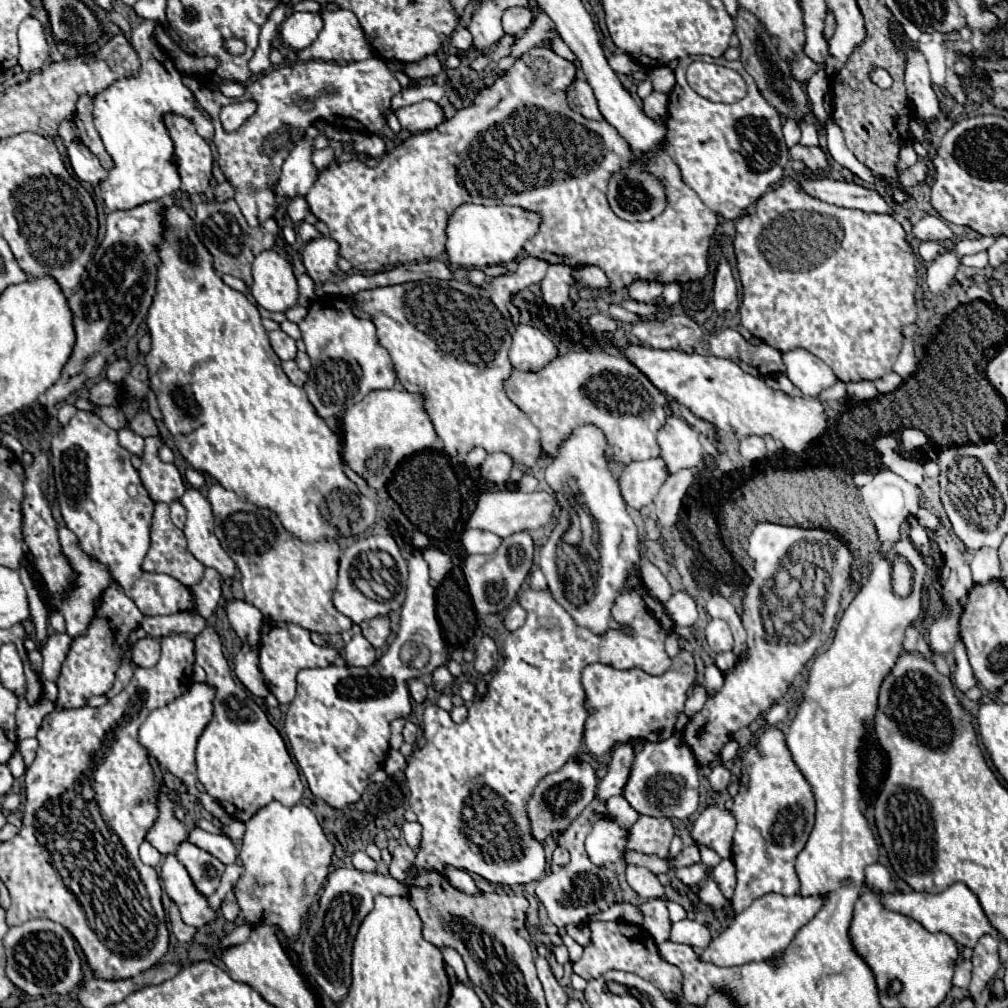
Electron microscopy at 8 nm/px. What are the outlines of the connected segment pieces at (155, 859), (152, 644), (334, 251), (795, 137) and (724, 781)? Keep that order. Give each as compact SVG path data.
M144 841L140 845L140 859L142 859L142 863L146 863L150 867L156 867L160 863L160 853L148 841Z
M154 637L140 639L132 649L132 661L140 667L152 667L160 659L160 641Z
M318 237L306 243L302 251L304 267L315 284L326 283L334 273L338 273L340 245L330 237Z
M786 119L784 121L784 137L786 137L788 147L792 147L800 141L800 123L796 119Z
M722 765L714 767L708 779L710 779L710 785L714 791L724 791L724 787L728 787L728 783L730 783L730 771Z

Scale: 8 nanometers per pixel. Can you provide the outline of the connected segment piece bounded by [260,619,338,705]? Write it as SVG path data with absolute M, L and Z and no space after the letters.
M266 619L262 625L262 639L260 639L260 671L264 675L264 681L270 689L270 693L282 703L288 705L296 697L296 675L302 669L314 669L314 667L328 667L336 659L334 647L318 647L310 639L310 631L296 623L284 623L284 621L272 621Z

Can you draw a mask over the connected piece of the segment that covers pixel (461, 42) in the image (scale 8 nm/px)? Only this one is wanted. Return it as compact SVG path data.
M458 27L450 37L450 45L458 49L468 49L472 45L472 35L468 33L466 27Z

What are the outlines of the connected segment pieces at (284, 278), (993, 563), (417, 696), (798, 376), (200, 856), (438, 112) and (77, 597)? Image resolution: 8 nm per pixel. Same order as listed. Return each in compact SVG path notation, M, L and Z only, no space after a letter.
M276 249L262 251L252 263L252 295L268 311L286 311L298 299L292 265Z
M982 547L972 557L972 577L974 583L988 583L992 579L1000 579L1000 563L994 547Z
M410 679L408 689L410 689L410 695L414 697L416 703L422 703L426 699L426 685L420 679Z
M790 349L782 353L788 379L802 391L806 397L820 395L822 389L830 387L836 381L832 369L820 361L816 355L804 349Z
M186 841L178 849L178 861L188 869L196 889L202 895L210 897L218 889L220 877L224 873L224 863L218 861L214 855L210 855Z
M420 101L408 107L400 107L394 111L394 115L398 117L402 129L410 133L422 133L434 129L444 121L442 109L434 101Z
M62 527L62 529L58 531L58 537L60 537L62 553L68 557L68 561L72 561L72 567L74 567L76 573L78 573L76 585L72 587L68 599L64 599L64 605L62 605L60 613L62 613L64 619L66 619L66 633L68 633L70 637L78 637L78 635L84 635L84 633L86 633L86 629L88 629L88 625L90 625L90 621L92 621L92 617L94 617L94 613L96 613L92 601L94 601L110 583L114 583L114 579L112 579L112 575L110 575L110 571L108 571L108 567L106 567L104 563L92 559L90 555L86 555L86 553L80 549L78 537L76 537L72 531L68 531L66 527Z

